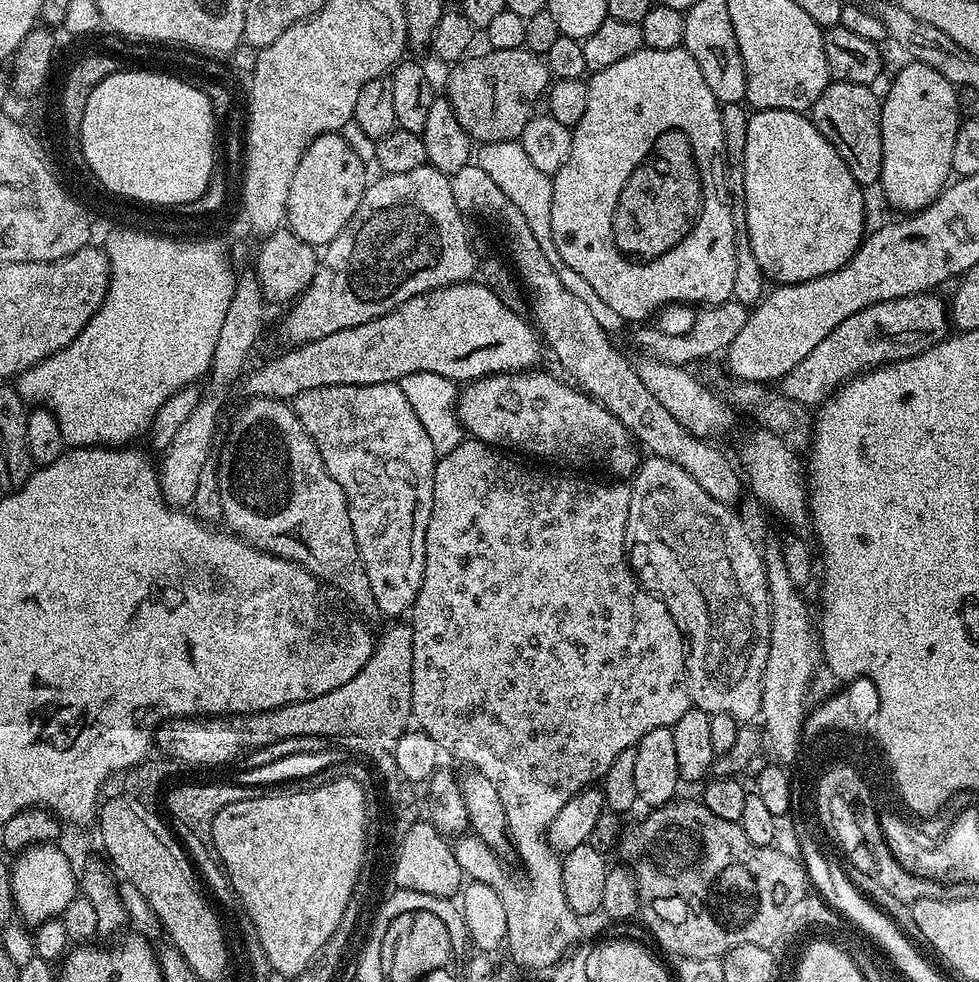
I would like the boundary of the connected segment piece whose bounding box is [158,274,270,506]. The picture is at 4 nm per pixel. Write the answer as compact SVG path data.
M255 274L241 275L236 282L234 298L226 310L226 322L222 322L222 331L218 334L218 346L214 346L214 358L208 368L208 374L202 384L200 401L194 406L194 414L182 422L174 442L163 449L161 460L158 460L160 489L165 500L173 506L191 505L194 490L204 475L208 459L213 459L212 443L216 440L216 423L220 420L220 411L224 408L224 399L232 388L232 383L241 379L245 371L244 363L252 352L252 347L260 340L264 332L264 323L268 320L269 301L264 298L264 291Z

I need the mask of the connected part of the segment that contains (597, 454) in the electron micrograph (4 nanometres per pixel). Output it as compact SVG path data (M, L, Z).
M540 371L500 372L496 376L467 381L456 397L460 427L469 437L500 450L517 448L528 456L557 460L560 464L580 464L589 460L613 472L616 475L613 477L635 476L642 456L626 426L588 393L565 382L559 375Z

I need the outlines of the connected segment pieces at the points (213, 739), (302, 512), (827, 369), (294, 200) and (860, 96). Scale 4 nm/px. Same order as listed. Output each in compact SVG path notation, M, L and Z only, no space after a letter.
M396 622L393 628L384 632L384 637L375 641L367 662L338 690L330 690L321 696L311 696L309 700L287 704L272 712L250 712L229 714L211 718L177 718L160 725L154 733L155 743L168 758L181 760L184 764L228 764L237 759L245 750L270 746L279 740L300 735L325 736L336 740L349 740L361 750L393 751L396 744L409 731L412 718L412 667L414 666L414 634L408 622Z
M258 396L249 399L247 403L248 405L233 418L232 425L228 428L228 441L225 442L224 449L221 452L219 449L218 452L218 460L220 456L220 469L215 469L214 472L214 475L218 478L218 486L222 494L223 523L228 523L229 525L225 525L235 535L239 536L246 543L253 544L255 548L261 548L263 552L269 552L272 556L277 556L302 566L310 575L315 576L317 580L325 585L333 584L357 608L355 611L359 613L364 623L369 626L375 626L379 620L382 620L382 614L376 605L374 590L370 590L370 578L366 578L366 566L362 562L362 554L358 550L358 542L354 538L354 526L350 526L350 510L346 502L346 494L342 494L342 486L338 486L338 482L334 482L334 478L330 478L330 474L322 462L322 454L318 454L318 446L314 446L314 438L310 438L310 434L306 434L306 426L302 426L302 422L298 422L296 412L292 409L291 403L283 400L272 400L268 396Z
M932 292L914 294L890 302L878 302L850 314L846 322L834 326L790 374L779 381L783 395L794 405L819 406L842 384L865 370L891 364L893 360L905 360L933 348L950 335L950 312L945 301Z
M327 132L310 142L302 162L298 162L298 170L294 170L294 182L290 182L287 227L302 242L326 246L354 218L354 210L358 210L358 202L362 202L362 194L370 183L364 170L366 163L340 134Z
M837 80L829 83L828 88L813 102L810 109L812 125L820 131L822 138L826 138L826 142L830 142L830 146L834 146L834 150L838 150L838 154L842 154L842 162L846 162L850 174L854 174L854 178L861 186L875 185L882 174L882 122L880 121L882 100L872 91L873 89L867 84L851 84L845 80Z

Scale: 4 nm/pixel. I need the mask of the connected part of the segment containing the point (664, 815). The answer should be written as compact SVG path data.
M677 798L647 815L633 828L625 832L623 829L618 849L629 860L630 871L636 877L640 912L653 938L676 958L686 960L723 958L728 951L746 943L753 946L766 944L772 949L785 927L789 909L804 892L804 880L809 877L804 864L783 852L780 846L766 848L750 842L737 821L710 814L699 799Z

